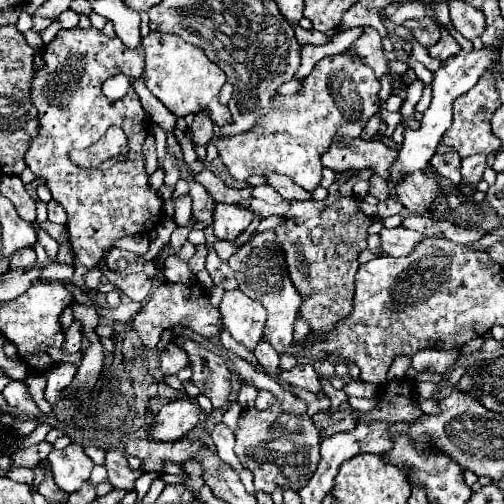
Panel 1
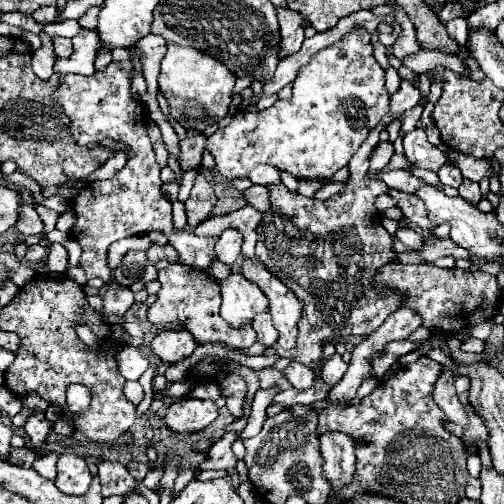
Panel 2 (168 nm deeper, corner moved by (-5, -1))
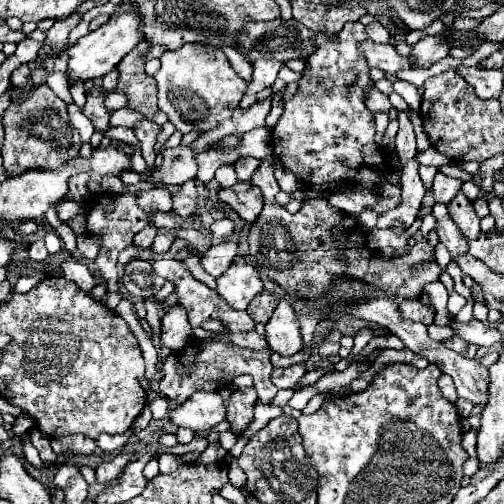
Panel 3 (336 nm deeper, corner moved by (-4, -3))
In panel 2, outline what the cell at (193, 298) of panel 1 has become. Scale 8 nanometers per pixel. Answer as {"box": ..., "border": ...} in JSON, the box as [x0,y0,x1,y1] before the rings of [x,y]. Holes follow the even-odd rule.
{"box":[148,263,256,349],"border":[[[170,263],[158,271],[158,281],[162,283],[156,303],[148,309],[148,321],[158,329],[168,327],[188,327],[198,343],[224,341],[228,347],[244,349],[256,341],[256,331],[250,323],[244,327],[232,327],[218,315],[220,307],[220,285],[204,271],[192,271],[192,267],[182,263]]]}

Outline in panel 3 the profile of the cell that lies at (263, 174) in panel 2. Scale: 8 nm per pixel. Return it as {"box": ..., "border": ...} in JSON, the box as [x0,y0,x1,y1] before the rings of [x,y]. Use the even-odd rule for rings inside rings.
{"box":[235,157,261,181],"border":[[[241,157],[235,163],[235,171],[237,171],[239,181],[251,181],[251,177],[259,169],[259,165],[261,165],[261,161],[255,159],[255,157]]]}

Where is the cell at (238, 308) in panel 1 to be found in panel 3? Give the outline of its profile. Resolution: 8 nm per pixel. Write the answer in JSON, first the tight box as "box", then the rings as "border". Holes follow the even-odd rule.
{"box":[217,259,263,311],"border":[[[235,259],[231,269],[227,269],[217,279],[217,293],[223,297],[231,309],[243,311],[251,303],[251,299],[263,291],[263,281],[259,271],[247,259]]]}

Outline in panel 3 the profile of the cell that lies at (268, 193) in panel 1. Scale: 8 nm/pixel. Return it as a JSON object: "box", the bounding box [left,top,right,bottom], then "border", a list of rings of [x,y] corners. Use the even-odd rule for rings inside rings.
{"box":[219,183,263,223],"border":[[[237,183],[219,191],[219,199],[229,203],[243,221],[253,223],[263,209],[263,195],[253,183]]]}

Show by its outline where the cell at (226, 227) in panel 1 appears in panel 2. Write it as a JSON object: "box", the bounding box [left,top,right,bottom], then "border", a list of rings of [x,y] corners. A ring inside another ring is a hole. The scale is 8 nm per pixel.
{"box":[216,229,242,267],"border":[[[226,229],[216,243],[216,257],[220,263],[224,263],[226,267],[232,267],[234,261],[240,255],[240,247],[242,247],[242,235],[236,229]]]}

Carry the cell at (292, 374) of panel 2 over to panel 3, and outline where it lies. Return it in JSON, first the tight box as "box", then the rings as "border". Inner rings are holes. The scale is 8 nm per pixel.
{"box":[271,365,307,389],"border":[[[291,365],[285,369],[273,369],[271,381],[279,387],[279,389],[293,389],[293,385],[307,373],[305,365]]]}

